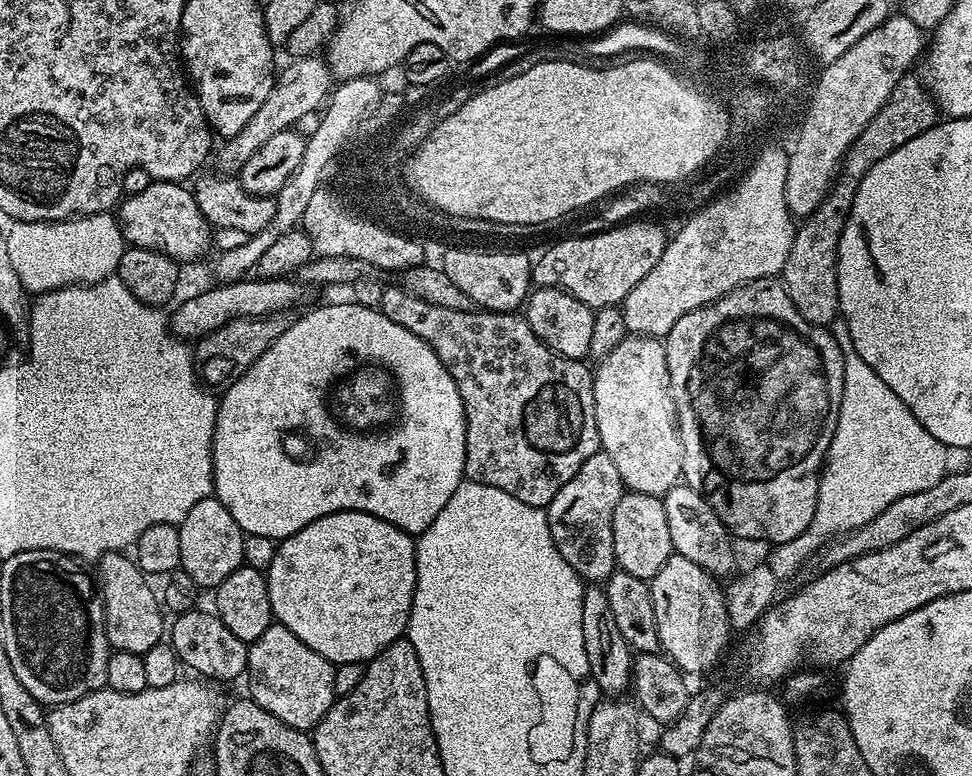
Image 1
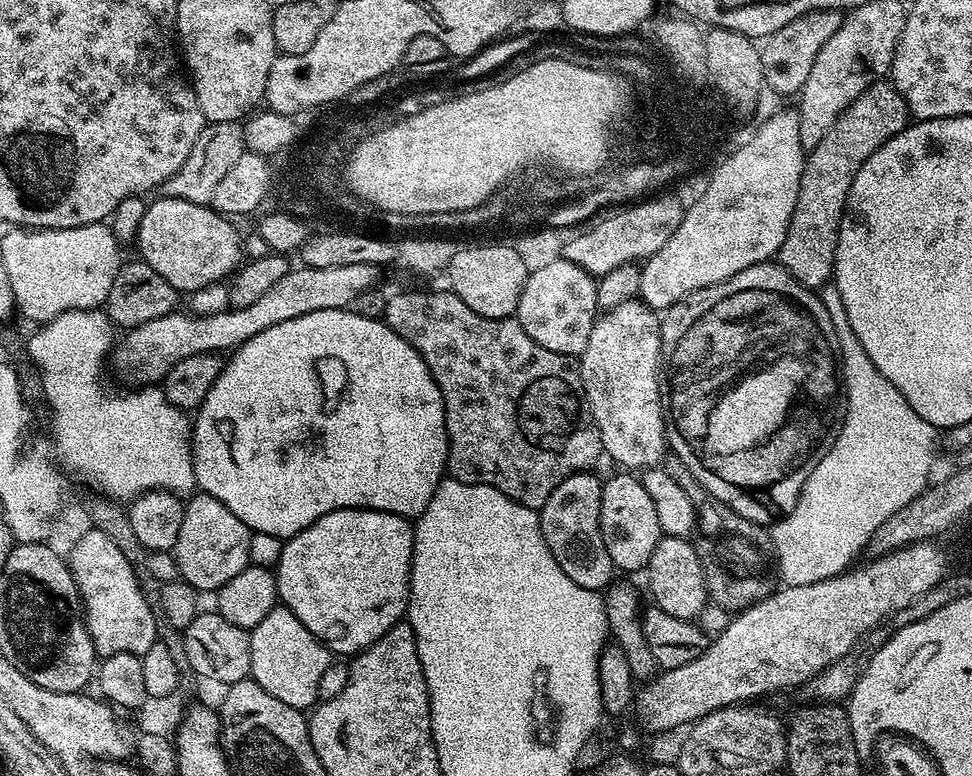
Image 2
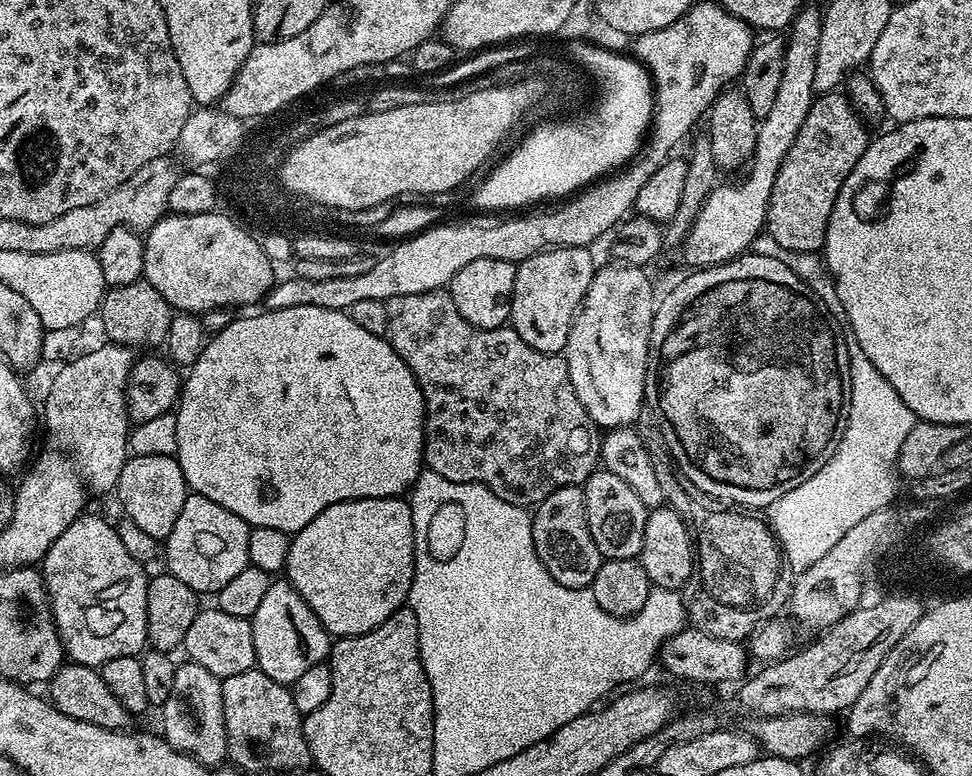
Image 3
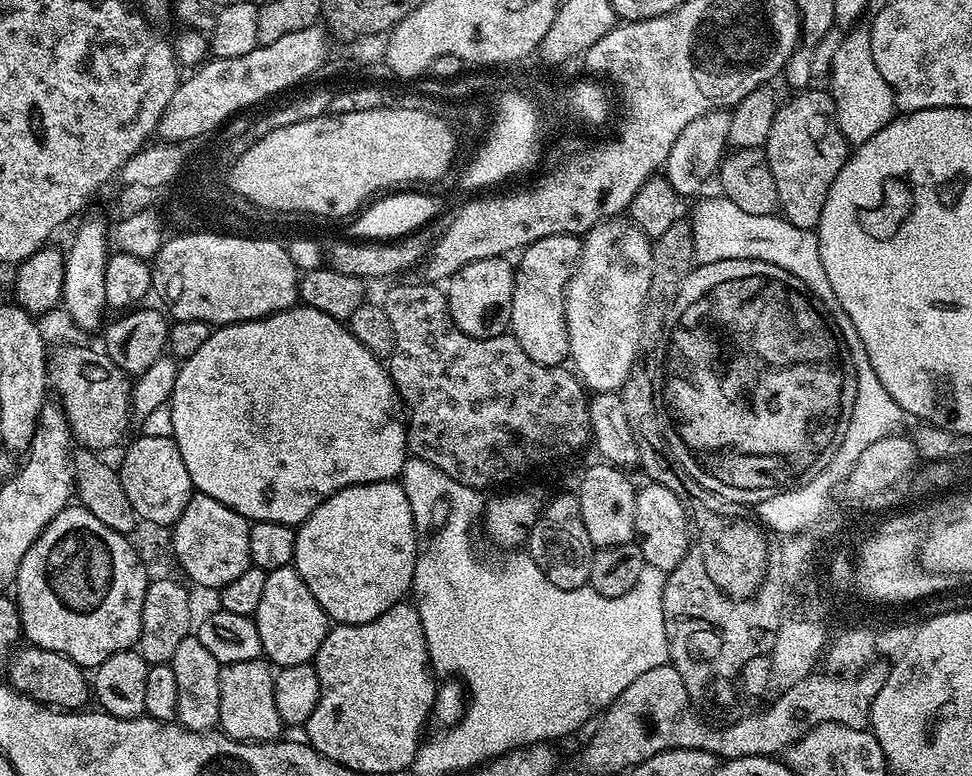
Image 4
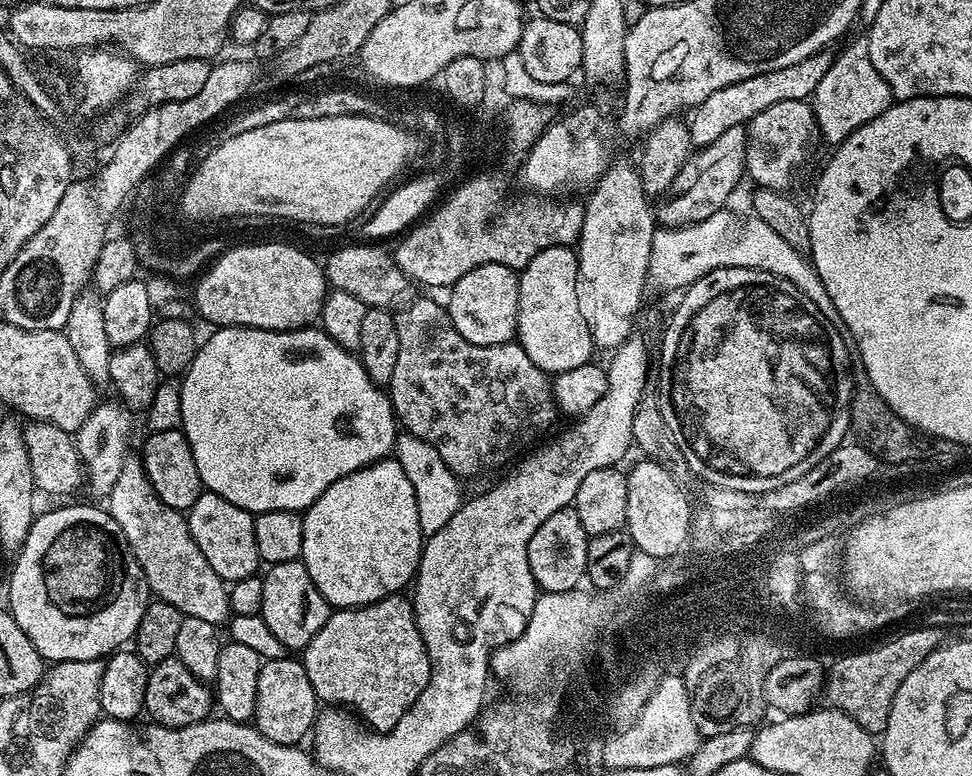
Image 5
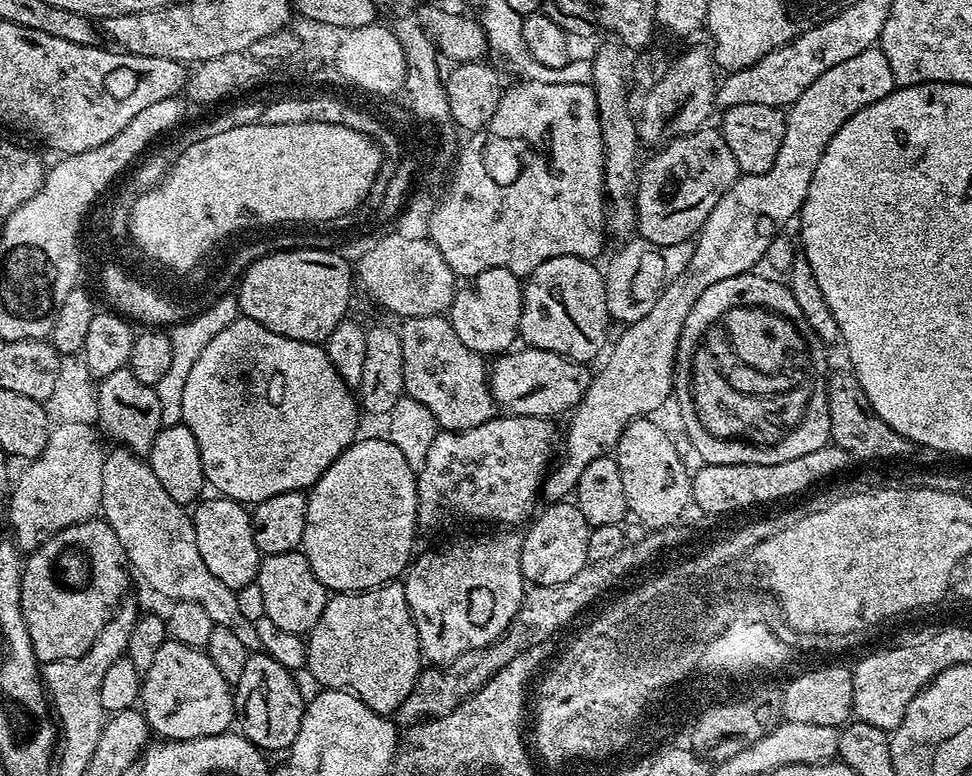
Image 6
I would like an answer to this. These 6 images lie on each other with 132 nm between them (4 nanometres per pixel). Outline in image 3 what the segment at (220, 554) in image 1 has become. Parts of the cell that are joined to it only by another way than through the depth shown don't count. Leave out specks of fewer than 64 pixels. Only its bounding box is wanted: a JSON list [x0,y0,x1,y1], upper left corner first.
[162,492,250,594]

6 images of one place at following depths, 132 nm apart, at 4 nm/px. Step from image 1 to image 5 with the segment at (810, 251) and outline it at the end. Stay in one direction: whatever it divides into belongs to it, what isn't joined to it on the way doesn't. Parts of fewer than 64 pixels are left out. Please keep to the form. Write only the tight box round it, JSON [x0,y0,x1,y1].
[744,100,817,192]

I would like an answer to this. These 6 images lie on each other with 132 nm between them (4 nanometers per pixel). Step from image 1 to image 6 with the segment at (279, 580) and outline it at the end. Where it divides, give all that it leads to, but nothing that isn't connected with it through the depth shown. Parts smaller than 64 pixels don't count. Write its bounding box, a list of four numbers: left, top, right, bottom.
[302,438,418,593]

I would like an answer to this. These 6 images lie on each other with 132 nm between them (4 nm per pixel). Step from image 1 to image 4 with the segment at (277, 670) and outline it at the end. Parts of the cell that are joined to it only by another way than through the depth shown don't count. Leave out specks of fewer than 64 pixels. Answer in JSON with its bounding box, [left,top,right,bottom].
[254,566,330,669]

